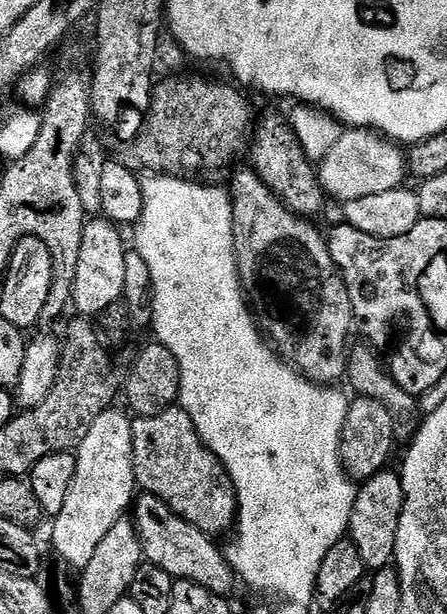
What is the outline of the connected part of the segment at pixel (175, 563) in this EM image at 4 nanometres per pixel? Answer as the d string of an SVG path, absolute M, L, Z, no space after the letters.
M142 493L133 506L133 521L142 540L144 559L150 565L169 572L171 579L201 584L201 588L209 588L209 592L220 596L230 595L230 590L237 586L226 553L215 547L216 539L177 516L177 512L170 510L160 498Z

